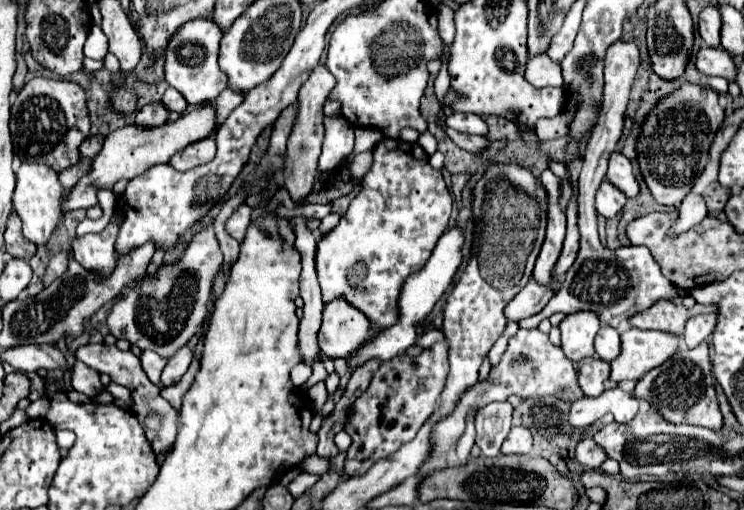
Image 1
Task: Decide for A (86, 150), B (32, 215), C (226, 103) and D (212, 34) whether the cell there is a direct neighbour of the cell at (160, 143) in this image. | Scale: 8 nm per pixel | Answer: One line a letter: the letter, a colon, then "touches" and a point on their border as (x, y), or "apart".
A: touches (99, 150)
B: touches (64, 200)
C: touches (215, 114)
D: touches (203, 104)

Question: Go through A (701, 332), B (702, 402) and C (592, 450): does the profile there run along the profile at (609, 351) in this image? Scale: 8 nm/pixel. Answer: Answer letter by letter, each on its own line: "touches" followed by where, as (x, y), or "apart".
A: apart
B: apart
C: apart

